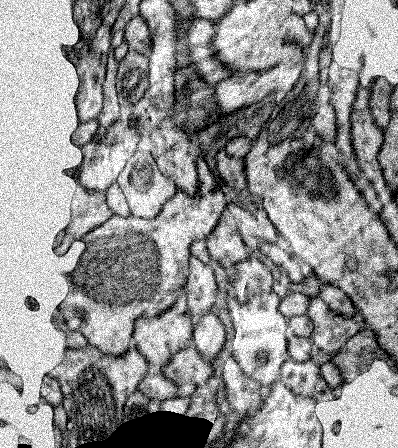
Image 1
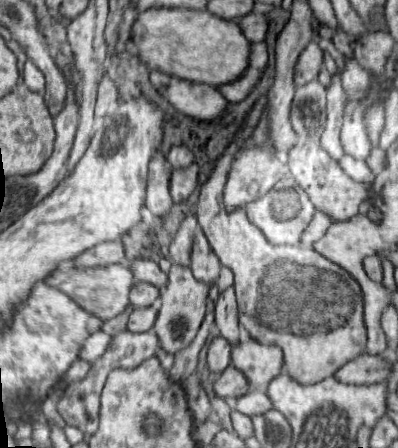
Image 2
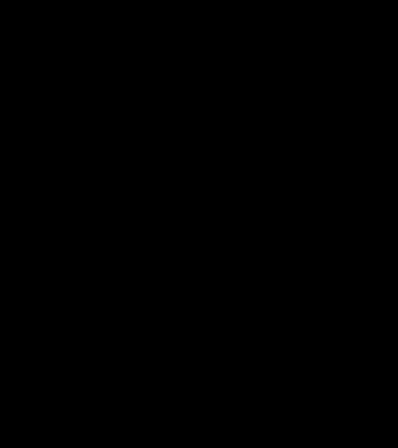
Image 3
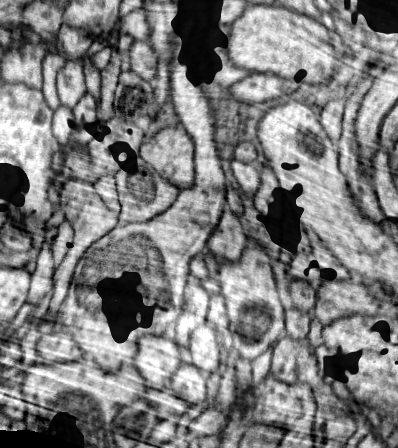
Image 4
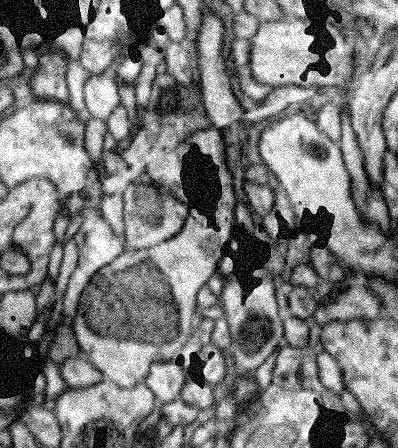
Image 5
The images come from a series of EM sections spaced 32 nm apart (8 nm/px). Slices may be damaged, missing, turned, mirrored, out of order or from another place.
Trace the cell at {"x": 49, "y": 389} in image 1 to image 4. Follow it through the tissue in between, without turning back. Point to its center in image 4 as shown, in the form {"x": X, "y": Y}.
{"x": 8, "y": 396}

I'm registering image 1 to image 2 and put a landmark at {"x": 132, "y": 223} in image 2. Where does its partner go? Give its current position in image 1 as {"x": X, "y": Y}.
{"x": 304, "y": 256}

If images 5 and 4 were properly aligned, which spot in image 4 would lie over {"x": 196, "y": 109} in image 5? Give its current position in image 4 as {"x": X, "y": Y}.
{"x": 161, "y": 106}

